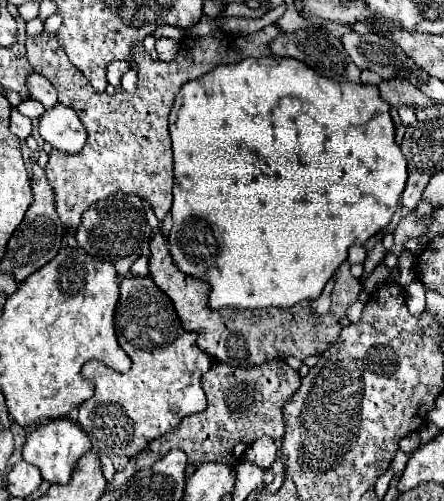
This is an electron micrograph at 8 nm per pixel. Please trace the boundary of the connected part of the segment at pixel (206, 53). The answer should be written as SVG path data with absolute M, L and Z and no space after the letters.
M269 25L247 41L245 35L215 37L185 37L179 43L179 53L173 61L153 61L151 55L139 45L133 47L133 61L137 63L137 89L135 93L95 93L89 81L69 63L65 49L57 41L57 35L41 33L27 37L27 59L35 73L45 75L59 93L59 103L75 109L77 117L87 129L87 143L81 153L67 155L57 149L49 153L47 179L55 193L55 209L65 227L75 229L83 211L99 199L121 191L147 199L155 211L155 217L163 221L171 209L173 189L173 153L169 139L169 113L175 103L177 91L191 79L213 71L217 65L239 63L245 57L269 57L269 41L281 31Z

